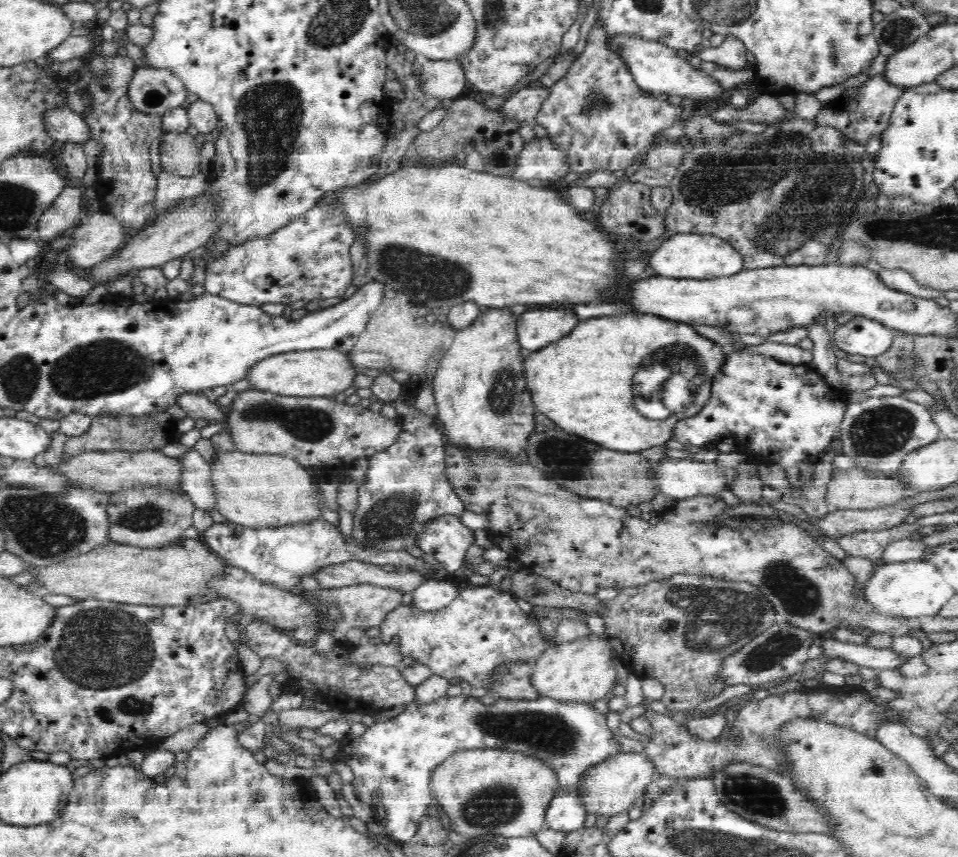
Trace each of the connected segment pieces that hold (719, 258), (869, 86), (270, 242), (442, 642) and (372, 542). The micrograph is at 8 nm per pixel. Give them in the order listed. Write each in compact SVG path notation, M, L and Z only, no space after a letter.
M678 234L652 254L650 266L662 276L706 281L716 277L735 276L743 272L745 262L738 251L718 235Z
M886 74L872 75L860 87L850 87L836 100L830 100L830 103L826 102L826 105L815 118L820 122L828 123L828 125L842 130L850 136L852 141L866 146L872 136L880 136L886 130L898 98L908 88L908 85L892 83L890 77Z
M341 198L319 199L304 214L291 219L284 226L275 228L269 233L249 236L242 242L234 243L220 255L208 261L202 268L204 282L199 291L229 298L234 302L251 305L269 303L291 304L292 302L316 302L324 298L340 297L352 285L354 262L350 246L354 244L356 229L346 211Z
M466 584L456 600L438 610L421 610L414 604L398 606L380 625L380 638L384 642L398 642L406 657L412 657L430 667L433 674L442 676L445 680L468 681L472 687L478 689L494 687L501 684L502 670L515 665L536 664L542 654L556 644L556 634L546 636L546 632L540 630L539 624L520 610L516 600L517 597L510 591L502 591L495 584Z
M402 392L394 401L397 419L401 422L402 430L398 438L386 448L374 452L368 457L368 468L364 472L360 485L357 485L357 497L353 510L353 530L351 542L362 550L370 552L406 551L418 546L424 536L430 521L446 515L461 515L466 510L453 483L449 481L449 466L446 463L446 442L437 416L426 414L418 408L416 396Z

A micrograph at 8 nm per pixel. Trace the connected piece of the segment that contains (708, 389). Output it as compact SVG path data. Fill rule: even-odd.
M650 313L648 316L644 314L624 314L624 316L598 316L598 318L588 318L580 324L576 324L566 336L562 336L560 340L550 342L548 346L534 350L523 357L523 369L525 379L527 380L530 396L534 398L534 404L538 406L538 412L546 414L548 418L552 418L558 426L562 426L566 432L574 432L580 434L588 440L594 440L603 447L610 450L619 450L623 453L636 453L639 450L660 446L672 440L674 430L678 424L696 416L704 405L710 400L713 393L713 382L715 374L726 364L730 350L716 343L702 334L698 334L692 325L662 316L654 316ZM668 342L686 342L690 344L706 362L706 380L700 385L698 394L694 396L692 406L689 406L680 414L674 414L663 420L648 420L642 416L632 400L632 374L636 372L636 368L640 366L642 358L648 356L650 352L654 352L656 348L666 346Z

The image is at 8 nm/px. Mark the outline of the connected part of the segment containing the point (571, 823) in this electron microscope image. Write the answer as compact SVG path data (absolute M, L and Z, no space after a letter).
M568 786L558 791L546 812L548 828L564 833L578 830L586 824L588 810L582 801L577 786Z

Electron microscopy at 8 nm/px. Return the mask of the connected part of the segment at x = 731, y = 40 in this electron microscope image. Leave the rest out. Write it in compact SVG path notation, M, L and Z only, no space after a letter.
M726 35L720 46L703 48L698 56L703 61L715 62L728 68L744 68L746 66L745 53L747 51L744 41L738 35Z

